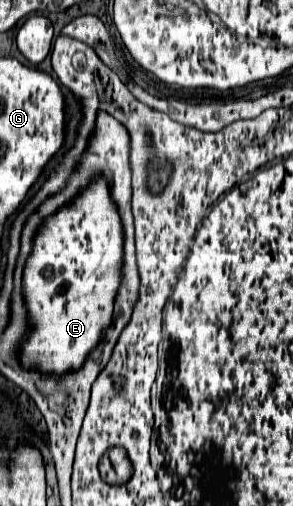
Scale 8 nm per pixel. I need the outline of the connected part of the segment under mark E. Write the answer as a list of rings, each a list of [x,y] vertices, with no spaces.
[[[96,180],[90,188],[76,198],[74,204],[64,206],[50,216],[34,238],[34,252],[30,254],[24,270],[24,296],[30,312],[34,332],[22,342],[22,364],[42,372],[54,370],[56,374],[78,370],[88,352],[100,342],[104,330],[112,322],[112,304],[120,284],[122,268],[122,224],[114,202],[110,200],[104,180]]]

